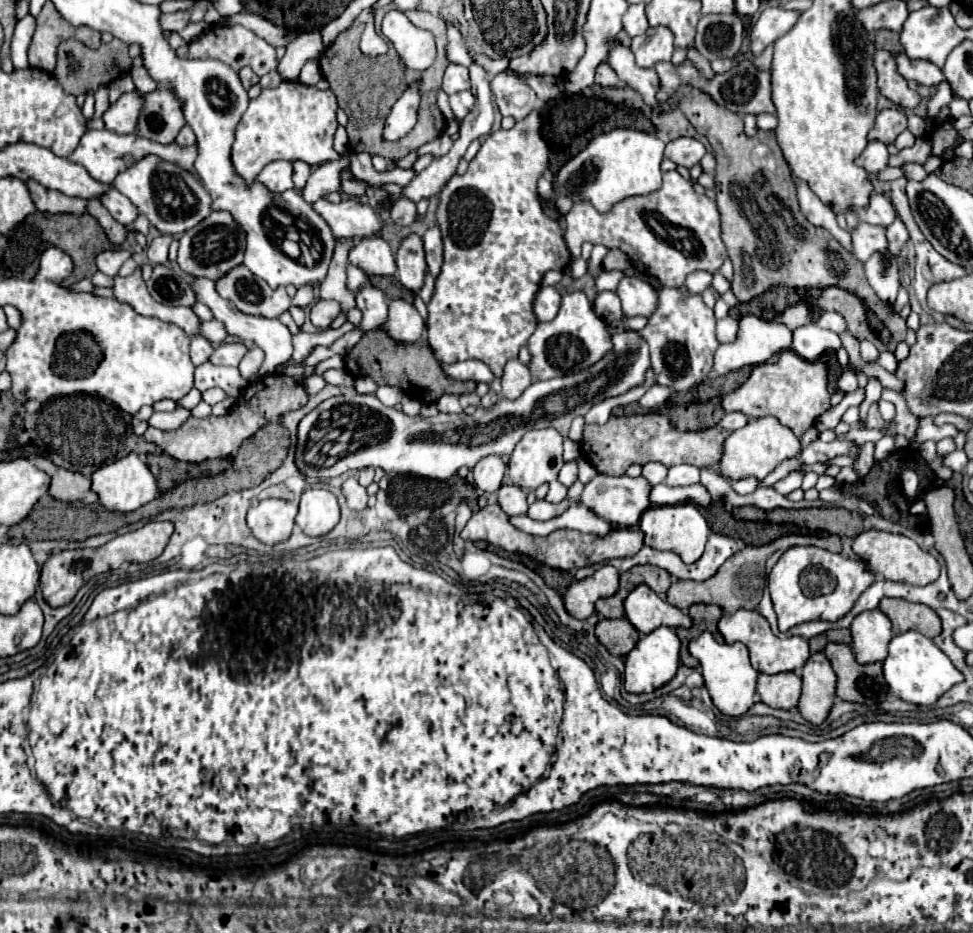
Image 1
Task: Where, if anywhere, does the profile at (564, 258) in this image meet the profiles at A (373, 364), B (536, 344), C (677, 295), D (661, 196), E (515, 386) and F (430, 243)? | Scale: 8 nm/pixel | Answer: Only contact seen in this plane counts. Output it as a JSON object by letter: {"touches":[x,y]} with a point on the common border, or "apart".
{"A":{"touches":[432,351]},"B":{"touches":[531,334]},"C":"apart","D":{"touches":[566,243]},"E":{"touches":[505,364]},"F":{"touches":[442,248]}}

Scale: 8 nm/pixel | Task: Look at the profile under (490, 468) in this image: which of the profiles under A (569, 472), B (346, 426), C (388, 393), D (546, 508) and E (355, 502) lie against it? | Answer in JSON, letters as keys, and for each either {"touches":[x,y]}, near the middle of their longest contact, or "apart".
{"A":"apart","B":{"touches":[488,455]},"C":"apart","D":"apart","E":"apart"}

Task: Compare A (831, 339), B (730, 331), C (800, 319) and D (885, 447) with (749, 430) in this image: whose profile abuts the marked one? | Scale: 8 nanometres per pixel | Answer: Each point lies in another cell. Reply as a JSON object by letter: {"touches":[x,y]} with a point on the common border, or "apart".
{"A":"apart","B":"apart","C":"apart","D":"apart"}

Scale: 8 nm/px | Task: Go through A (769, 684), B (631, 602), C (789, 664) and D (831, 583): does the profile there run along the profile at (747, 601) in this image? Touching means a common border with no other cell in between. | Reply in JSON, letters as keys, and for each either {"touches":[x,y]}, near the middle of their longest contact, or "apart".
{"A":"apart","B":{"touches":[676,607]},"C":{"touches":[740,609]},"D":{"touches":[812,545]}}

